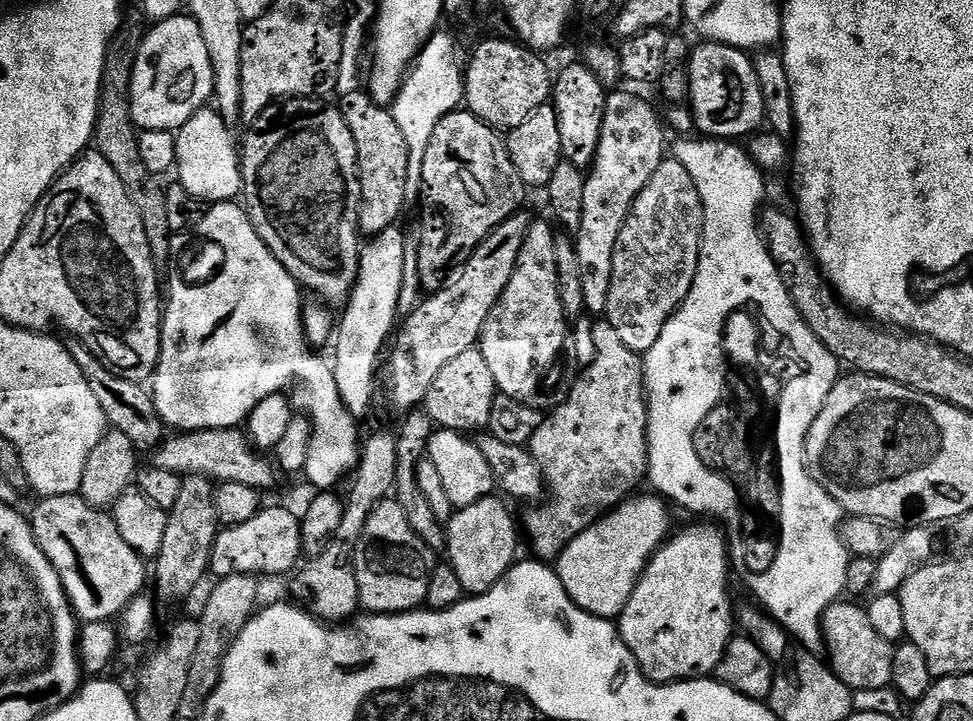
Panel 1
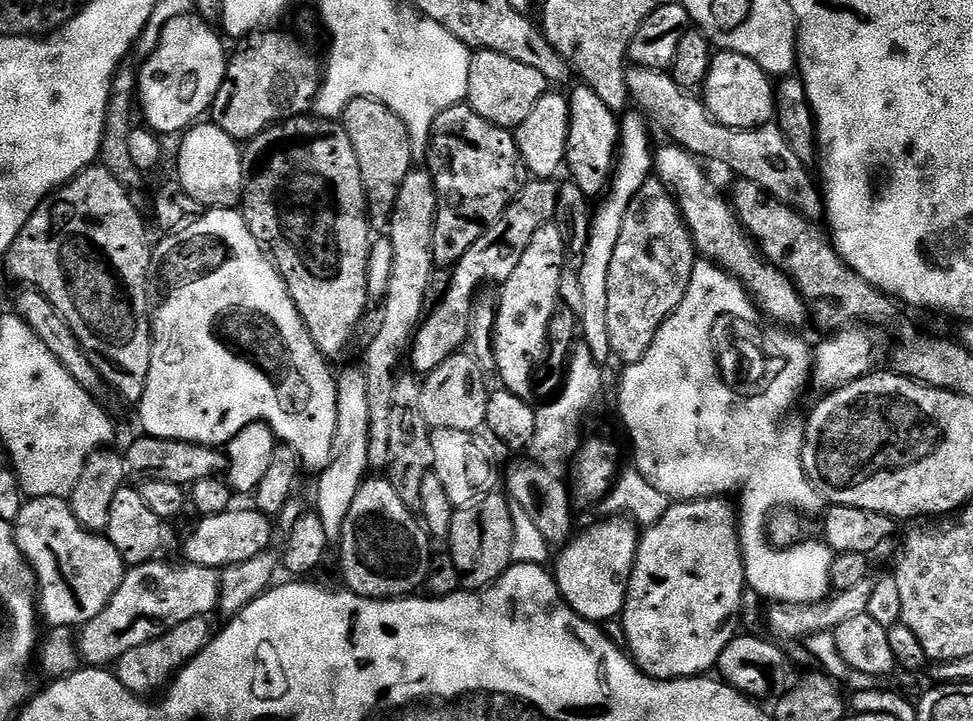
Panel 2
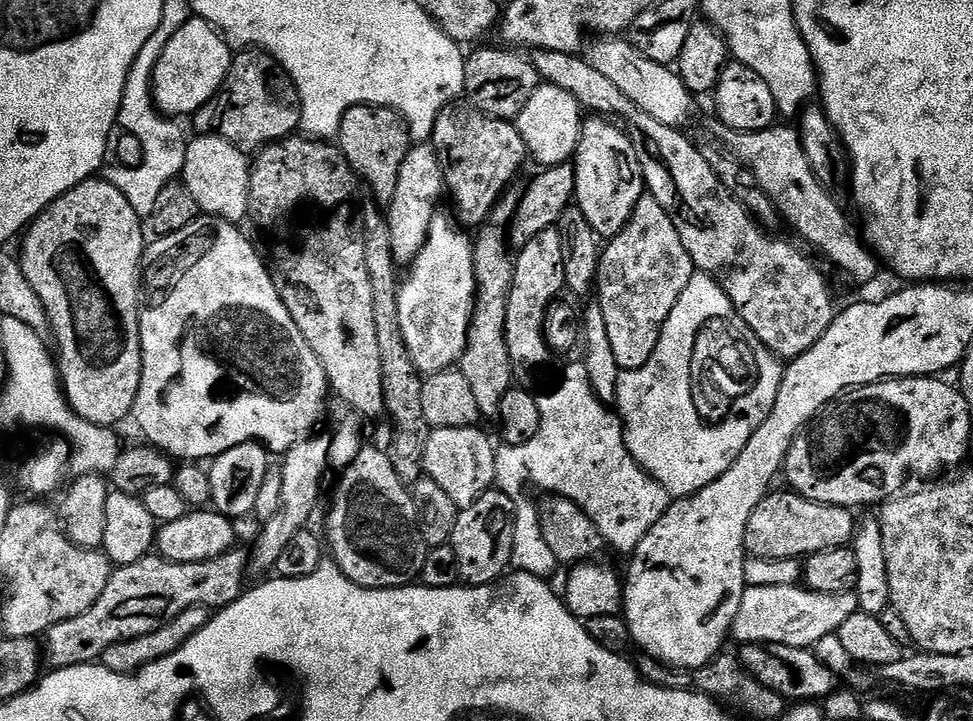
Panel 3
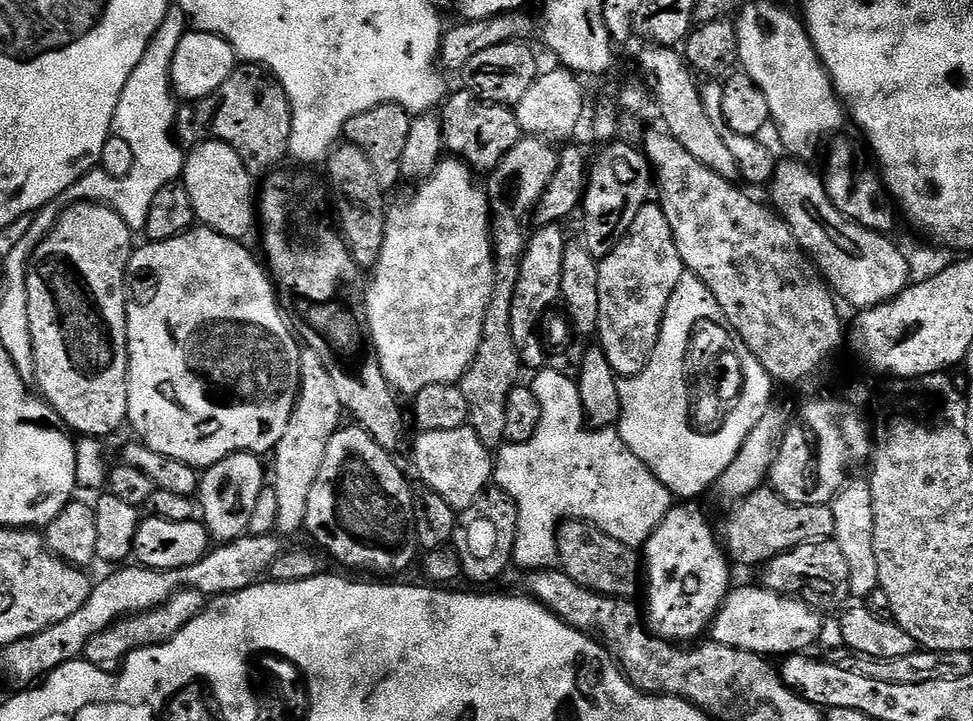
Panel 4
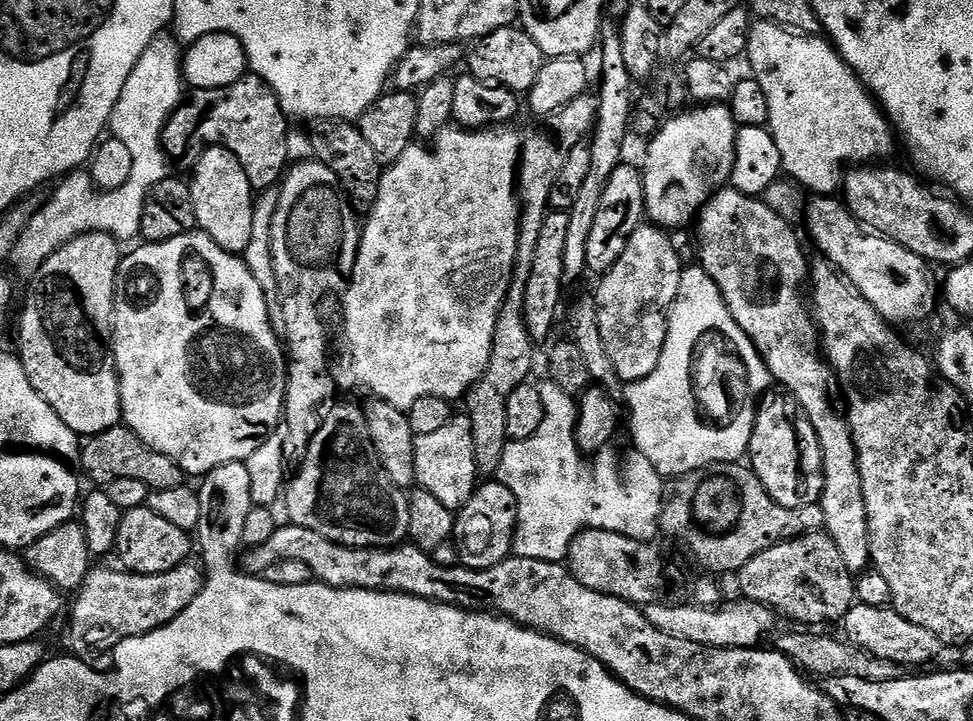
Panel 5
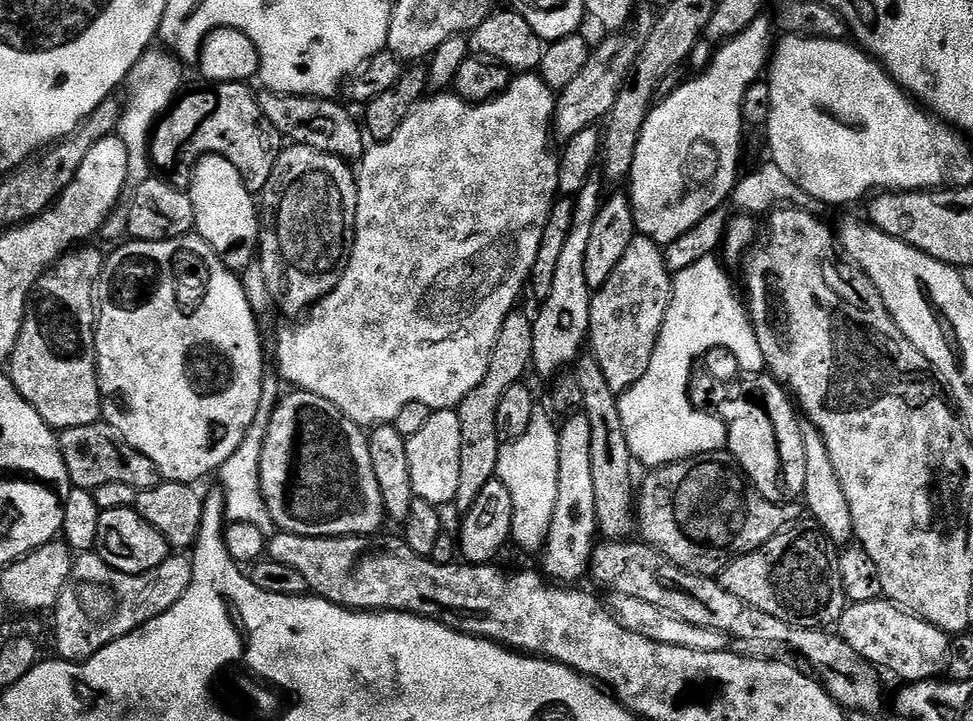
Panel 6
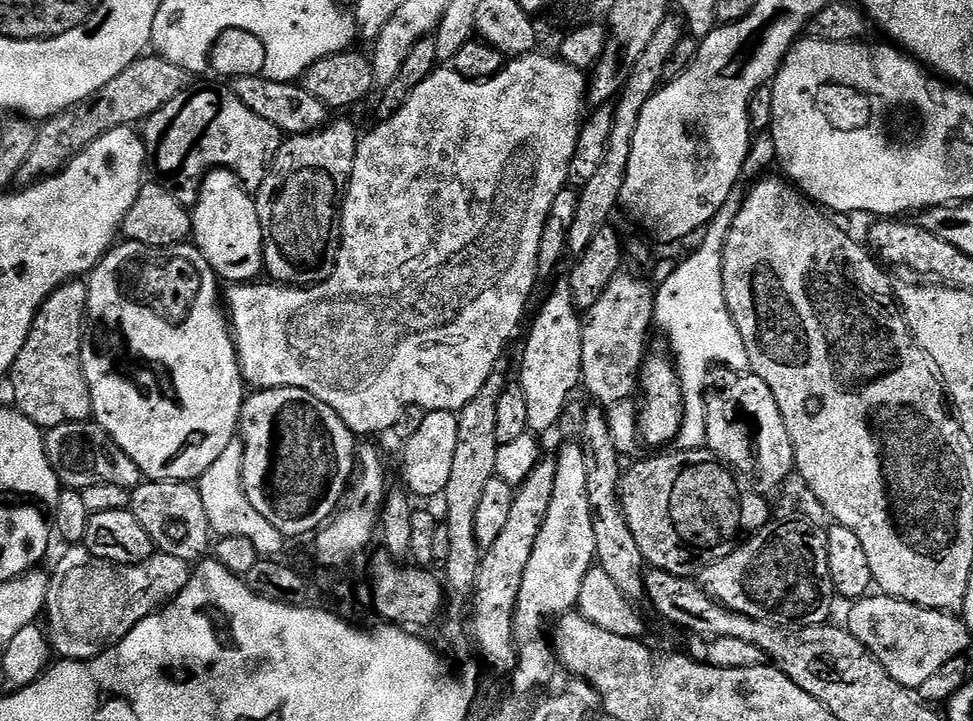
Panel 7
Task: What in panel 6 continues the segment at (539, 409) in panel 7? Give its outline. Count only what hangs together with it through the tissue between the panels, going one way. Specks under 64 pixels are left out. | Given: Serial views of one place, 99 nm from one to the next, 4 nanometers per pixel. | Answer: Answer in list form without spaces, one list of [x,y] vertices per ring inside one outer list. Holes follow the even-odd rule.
[[[593,174],[586,182],[586,186],[582,186],[582,190],[574,197],[574,222],[570,226],[570,234],[566,234],[566,246],[562,246],[562,255],[558,257],[554,286],[550,286],[550,294],[539,305],[540,313],[535,313],[532,322],[533,369],[544,376],[557,375],[569,367],[579,357],[582,350],[580,348],[587,339],[594,292],[586,282],[586,245],[590,242],[590,233],[594,230],[594,218],[598,218],[598,210],[605,195],[603,186],[605,187],[601,177]]]

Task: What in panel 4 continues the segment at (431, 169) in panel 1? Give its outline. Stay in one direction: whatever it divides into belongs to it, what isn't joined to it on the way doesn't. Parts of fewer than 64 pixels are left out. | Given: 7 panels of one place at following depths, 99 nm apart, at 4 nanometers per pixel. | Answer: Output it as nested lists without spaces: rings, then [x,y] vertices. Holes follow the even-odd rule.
[[[461,90],[447,97],[439,113],[445,149],[453,157],[459,158],[473,169],[484,174],[502,162],[502,158],[520,141],[522,135],[516,113],[503,104],[488,104],[480,100],[473,92]]]

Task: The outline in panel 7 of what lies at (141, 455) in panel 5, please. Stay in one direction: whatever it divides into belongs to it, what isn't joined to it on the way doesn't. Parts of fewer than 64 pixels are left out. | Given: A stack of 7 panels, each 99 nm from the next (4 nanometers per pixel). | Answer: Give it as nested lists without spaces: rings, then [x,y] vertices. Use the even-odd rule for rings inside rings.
[[[79,420],[66,422],[62,426],[54,426],[44,432],[46,458],[50,458],[50,466],[54,474],[60,477],[64,488],[77,490],[86,486],[98,486],[98,482],[106,482],[109,486],[122,486],[129,490],[142,483],[142,477],[134,458],[106,434],[106,430],[95,422]]]

